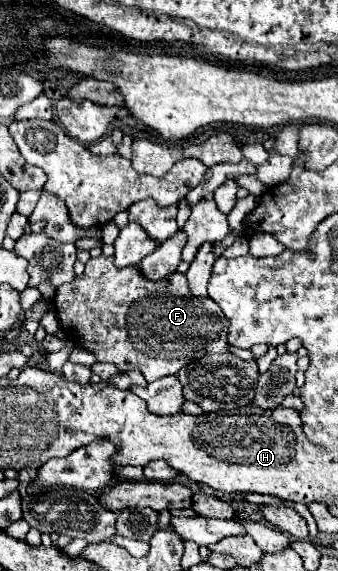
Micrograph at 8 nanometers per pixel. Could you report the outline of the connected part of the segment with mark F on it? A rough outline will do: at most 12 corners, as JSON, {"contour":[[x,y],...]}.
{"contour":[[90,258],[54,308],[66,340],[148,382],[228,352],[186,276]]}

